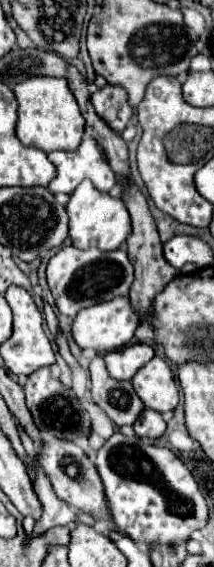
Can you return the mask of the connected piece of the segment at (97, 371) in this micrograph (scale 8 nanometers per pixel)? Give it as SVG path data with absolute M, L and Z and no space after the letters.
M96 356L90 362L90 378L92 378L92 400L114 420L118 426L134 424L140 412L144 410L142 400L134 392L132 384L126 380L114 380L110 378L104 358Z

